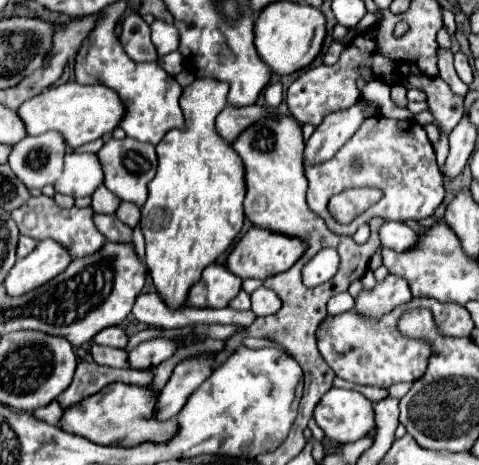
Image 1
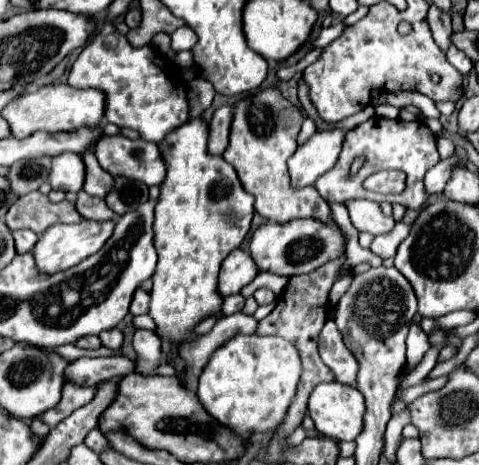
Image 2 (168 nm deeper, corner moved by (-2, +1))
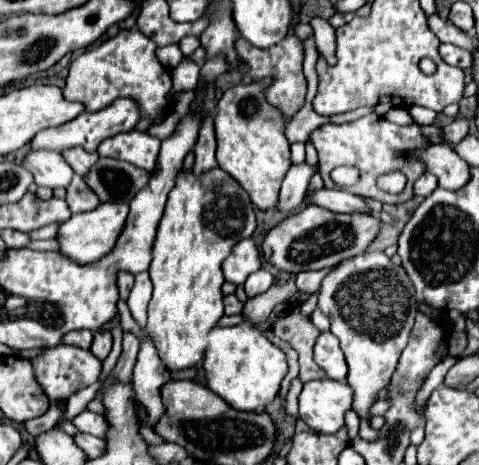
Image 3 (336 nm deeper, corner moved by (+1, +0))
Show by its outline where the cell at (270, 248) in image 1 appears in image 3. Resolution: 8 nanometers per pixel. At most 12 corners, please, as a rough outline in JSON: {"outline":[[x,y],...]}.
{"outline":[[316,204],[266,232],[282,272],[322,270],[364,252],[374,216]]}

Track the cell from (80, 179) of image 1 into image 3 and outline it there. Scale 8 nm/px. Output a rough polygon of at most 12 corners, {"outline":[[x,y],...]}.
{"outline":[[32,152],[22,162],[38,186],[68,188],[74,170],[58,152]]}

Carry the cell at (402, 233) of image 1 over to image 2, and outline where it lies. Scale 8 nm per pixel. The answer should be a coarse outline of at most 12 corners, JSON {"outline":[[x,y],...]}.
{"outline":[[349,199],[345,207],[357,231],[383,235],[393,229],[375,201]]}

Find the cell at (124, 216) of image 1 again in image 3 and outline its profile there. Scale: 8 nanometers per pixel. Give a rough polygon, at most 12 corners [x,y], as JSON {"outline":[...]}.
{"outline":[[100,158],[86,184],[100,202],[130,204],[150,172]]}

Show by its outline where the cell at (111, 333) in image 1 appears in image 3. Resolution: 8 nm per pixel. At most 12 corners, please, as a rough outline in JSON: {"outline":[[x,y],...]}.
{"outline":[[94,332],[90,352],[104,360],[112,350],[110,332]]}

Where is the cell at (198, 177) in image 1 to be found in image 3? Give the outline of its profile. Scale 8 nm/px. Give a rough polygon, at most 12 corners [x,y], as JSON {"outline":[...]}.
{"outline":[[182,168],[152,248],[146,330],[202,360],[222,260],[256,228],[222,168]]}

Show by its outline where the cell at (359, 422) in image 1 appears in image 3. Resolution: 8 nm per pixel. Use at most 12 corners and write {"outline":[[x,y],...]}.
{"outline":[[306,382],[300,418],[320,434],[336,434],[354,404],[348,382]]}

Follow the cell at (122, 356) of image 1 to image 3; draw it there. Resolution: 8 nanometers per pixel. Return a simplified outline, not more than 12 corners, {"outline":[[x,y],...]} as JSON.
{"outline":[[90,330],[68,332],[62,340],[68,346],[90,350]]}

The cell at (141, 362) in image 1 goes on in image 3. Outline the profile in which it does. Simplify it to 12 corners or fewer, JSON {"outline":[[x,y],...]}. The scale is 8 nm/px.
{"outline":[[66,344],[32,362],[50,400],[98,382],[102,362]]}

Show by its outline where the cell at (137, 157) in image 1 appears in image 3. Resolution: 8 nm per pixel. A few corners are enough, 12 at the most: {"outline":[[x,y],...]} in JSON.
{"outline":[[136,130],[106,138],[100,156],[152,172],[158,138]]}

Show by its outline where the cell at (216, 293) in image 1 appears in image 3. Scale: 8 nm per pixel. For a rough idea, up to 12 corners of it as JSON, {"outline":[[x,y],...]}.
{"outline":[[240,240],[222,264],[226,282],[244,284],[260,270],[254,240]]}

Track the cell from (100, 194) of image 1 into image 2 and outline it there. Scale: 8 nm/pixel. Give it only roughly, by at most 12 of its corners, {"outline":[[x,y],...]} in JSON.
{"outline":[[83,153],[85,185],[91,195],[105,197],[113,177],[103,171],[93,153]]}

